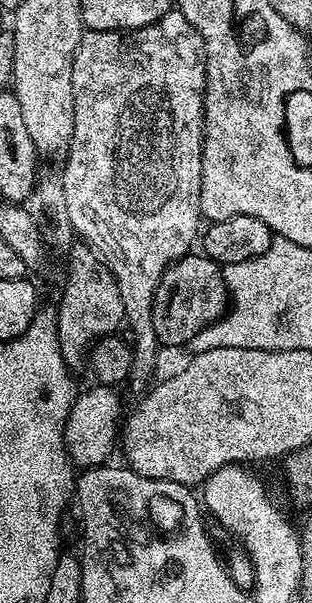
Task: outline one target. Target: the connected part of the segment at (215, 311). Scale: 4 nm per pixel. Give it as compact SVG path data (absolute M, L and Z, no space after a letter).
M203 253L183 255L177 263L164 271L152 304L154 305L154 333L157 339L165 348L183 348L194 337L194 333L218 321L230 306L228 287L224 284L221 264Z

